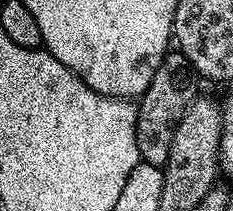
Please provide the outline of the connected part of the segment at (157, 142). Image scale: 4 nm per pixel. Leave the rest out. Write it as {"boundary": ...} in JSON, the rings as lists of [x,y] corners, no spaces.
{"boundary":[[[177,52],[167,53],[160,68],[156,68],[156,76],[152,76],[152,84],[148,84],[148,88],[136,102],[136,144],[141,161],[165,167],[168,152],[172,152],[172,136],[184,112],[196,97],[194,82],[196,83],[196,75],[190,61]]]}

